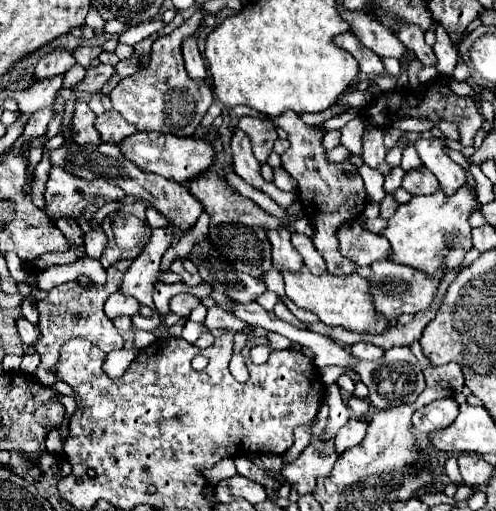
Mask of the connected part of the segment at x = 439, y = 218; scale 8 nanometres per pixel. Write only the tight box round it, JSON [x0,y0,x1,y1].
[381,186,475,276]

